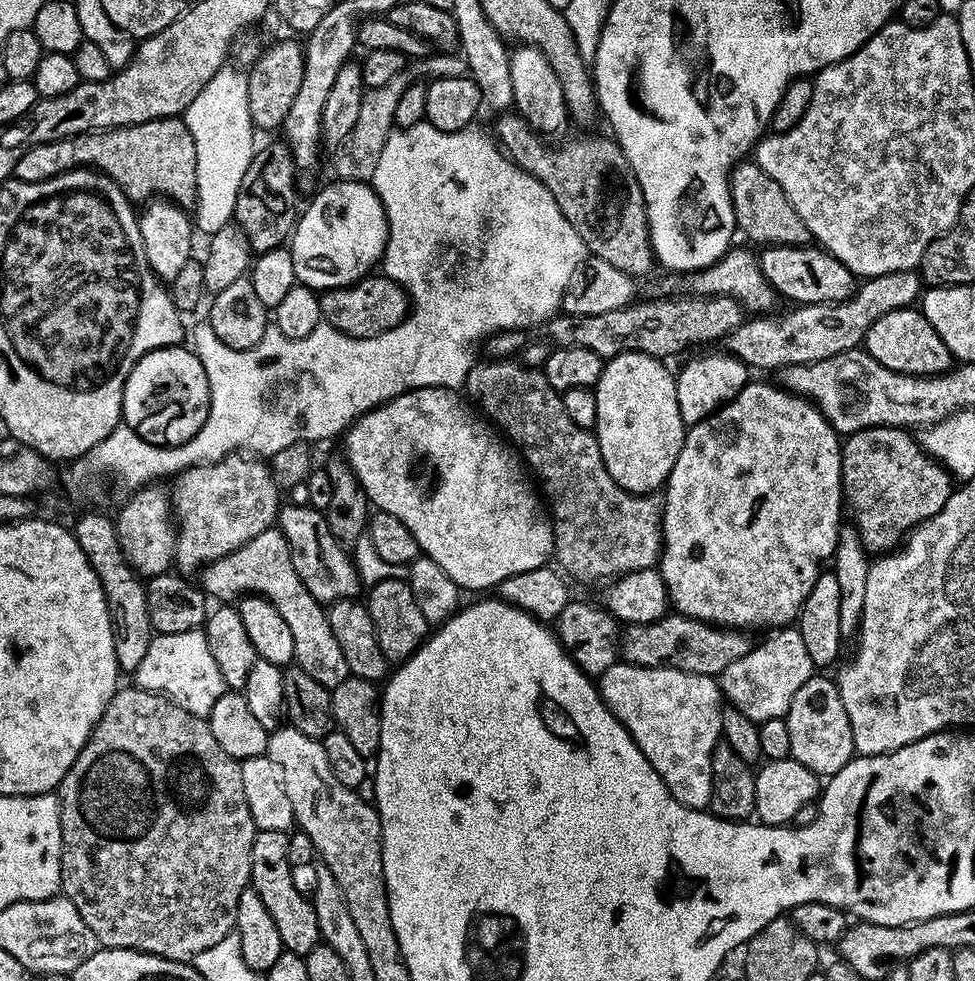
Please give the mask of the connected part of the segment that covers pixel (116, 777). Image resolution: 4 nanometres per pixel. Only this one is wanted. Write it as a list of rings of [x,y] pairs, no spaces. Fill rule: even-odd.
[[[135,686],[117,687],[106,710],[100,716],[100,721],[88,737],[84,749],[78,754],[68,773],[64,775],[64,781],[60,783],[58,789],[58,799],[60,829],[64,843],[60,854],[62,896],[74,902],[78,914],[82,914],[82,922],[86,922],[86,926],[90,926],[90,930],[95,934],[97,945],[145,952],[167,960],[192,962],[198,954],[210,950],[210,946],[218,946],[218,942],[222,942],[226,934],[233,932],[236,926],[238,900],[242,892],[249,888],[252,879],[252,851],[258,829],[254,818],[250,818],[250,806],[246,806],[240,761],[230,758],[230,754],[226,754],[226,750],[218,746],[214,734],[210,734],[210,726],[205,717],[195,716],[182,710],[182,706],[156,692],[147,692]],[[172,788],[180,792],[180,796],[174,797],[173,800]]]

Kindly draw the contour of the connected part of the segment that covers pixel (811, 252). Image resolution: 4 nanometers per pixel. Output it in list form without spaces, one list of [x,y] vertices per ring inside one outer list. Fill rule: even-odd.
[[[768,246],[759,253],[760,269],[768,285],[797,305],[836,304],[848,300],[858,287],[857,277],[838,258],[819,246]],[[764,252],[764,253],[763,253]]]

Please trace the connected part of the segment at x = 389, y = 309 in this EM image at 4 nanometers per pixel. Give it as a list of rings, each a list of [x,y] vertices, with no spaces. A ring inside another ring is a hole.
[[[369,274],[355,284],[347,284],[345,288],[327,289],[319,299],[323,323],[359,340],[398,326],[410,311],[408,291],[397,280],[383,274]]]

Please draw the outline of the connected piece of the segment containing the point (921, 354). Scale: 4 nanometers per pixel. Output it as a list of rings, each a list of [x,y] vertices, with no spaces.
[[[912,306],[892,310],[874,322],[866,335],[866,350],[875,360],[882,362],[882,366],[908,376],[942,376],[954,364],[952,352],[946,342],[942,342],[938,330],[930,326],[923,311]]]

